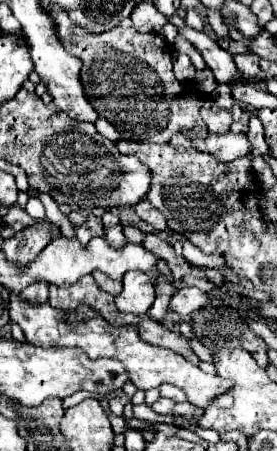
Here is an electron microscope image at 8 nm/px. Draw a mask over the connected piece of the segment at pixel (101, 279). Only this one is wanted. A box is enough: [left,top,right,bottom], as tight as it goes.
[93,272,121,296]

